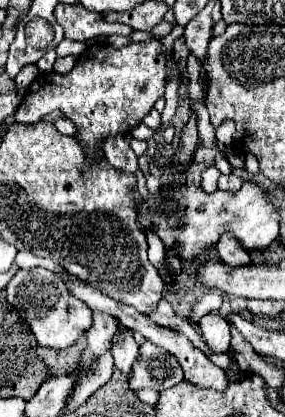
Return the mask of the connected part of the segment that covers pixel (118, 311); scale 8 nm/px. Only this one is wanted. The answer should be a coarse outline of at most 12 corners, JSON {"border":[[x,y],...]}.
{"border":[[72,279],[70,291],[92,311],[118,317],[178,359],[184,379],[222,391],[224,371],[186,335],[150,321],[134,307]]}

